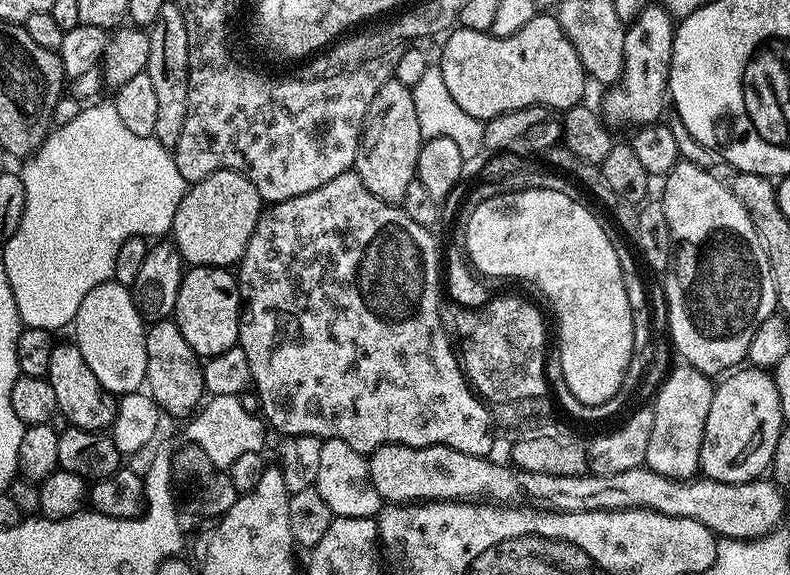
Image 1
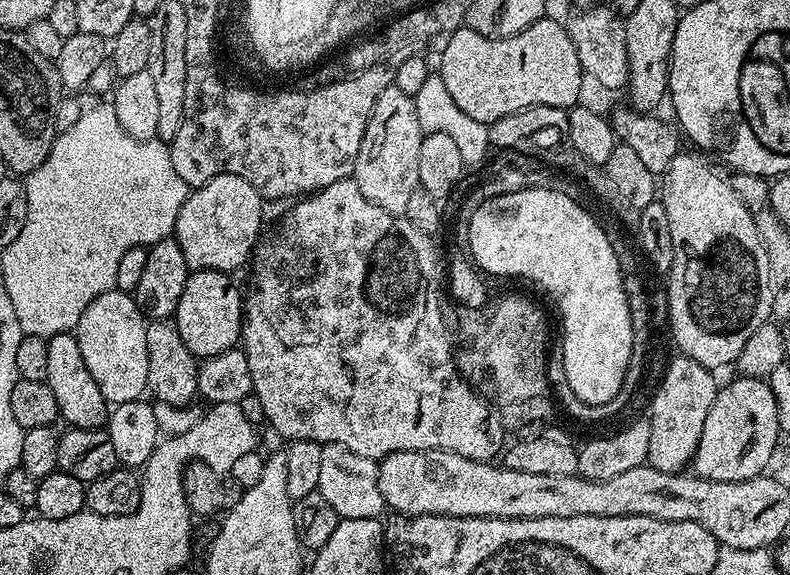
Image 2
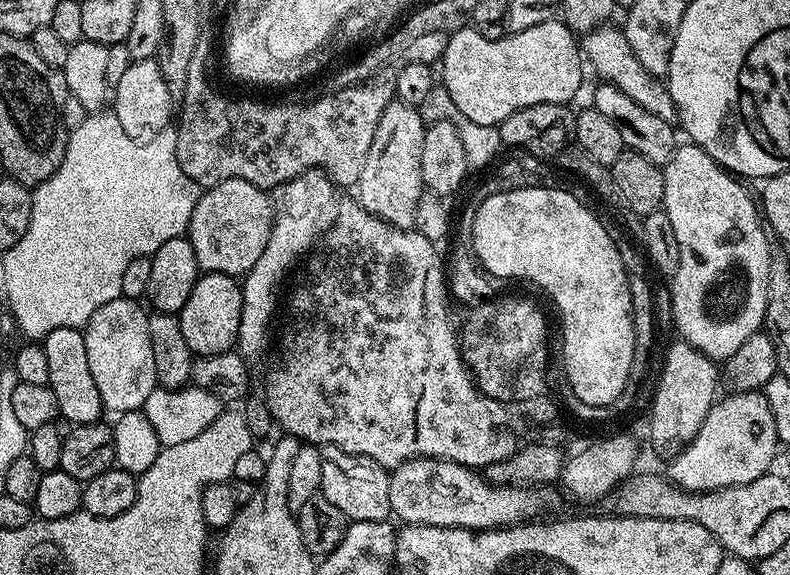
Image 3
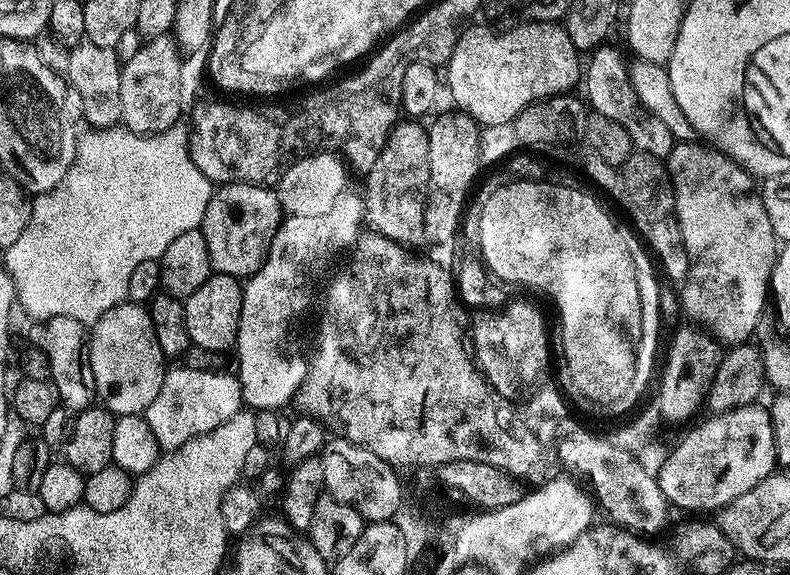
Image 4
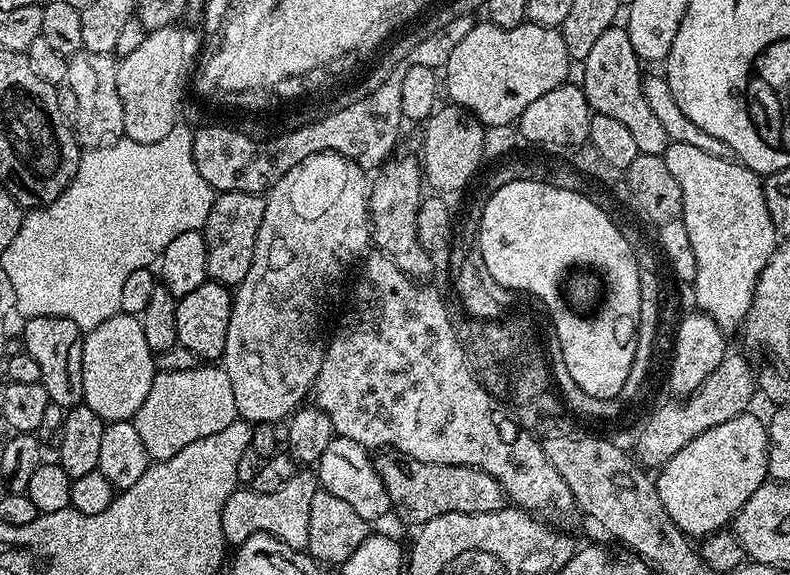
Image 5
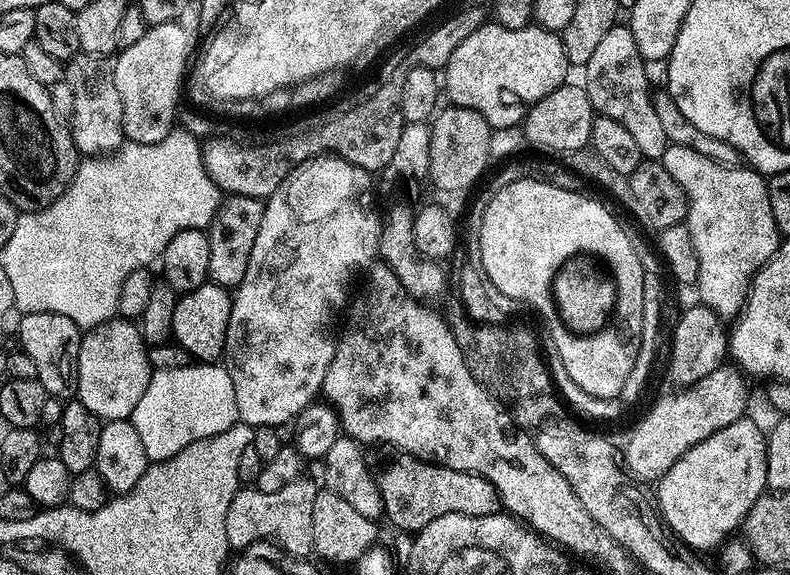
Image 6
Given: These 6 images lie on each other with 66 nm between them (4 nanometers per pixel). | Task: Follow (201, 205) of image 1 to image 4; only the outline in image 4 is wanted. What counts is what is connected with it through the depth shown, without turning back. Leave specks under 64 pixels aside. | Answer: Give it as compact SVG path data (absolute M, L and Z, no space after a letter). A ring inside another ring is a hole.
M237 182L217 187L213 191L199 229L204 233L208 260L212 263L213 273L221 272L227 276L247 278L255 274L267 256L267 235L276 224L276 201L269 196L270 187L256 182Z

